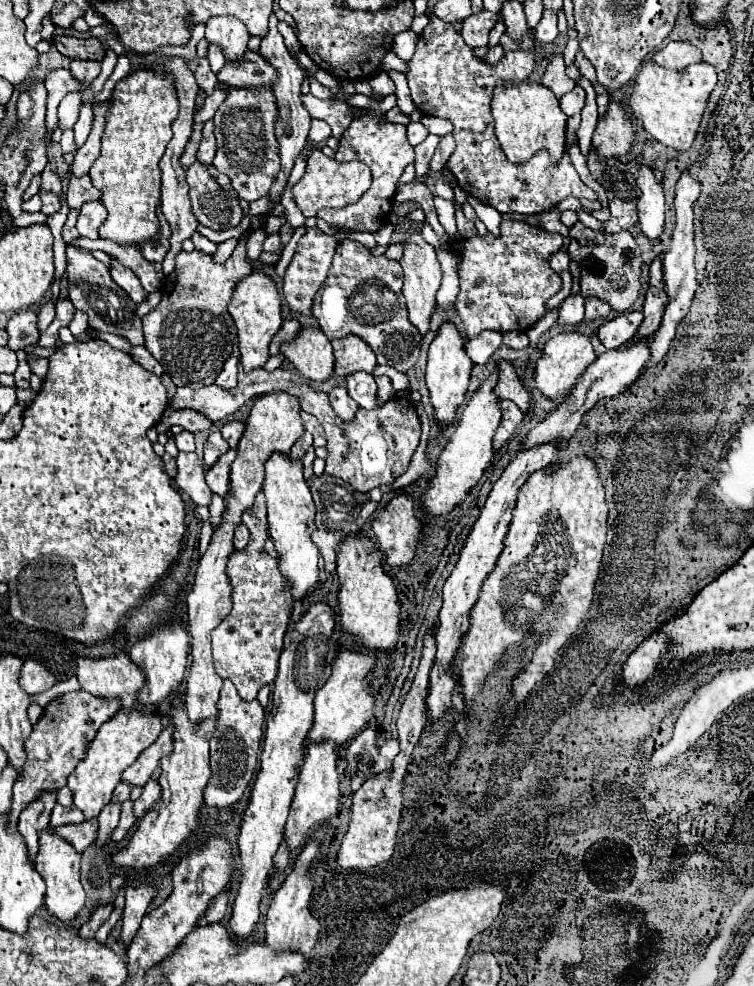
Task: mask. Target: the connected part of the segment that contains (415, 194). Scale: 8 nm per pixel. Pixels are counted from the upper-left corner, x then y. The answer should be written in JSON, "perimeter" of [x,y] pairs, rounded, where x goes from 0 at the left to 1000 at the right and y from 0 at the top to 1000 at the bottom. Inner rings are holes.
{"perimeter":[[[552,180],[549,184],[533,188],[533,190],[528,192],[528,196],[525,196],[525,202],[528,202],[528,204],[538,204],[538,202],[552,204],[552,206],[562,212],[565,224],[573,228],[573,232],[576,232],[584,240],[589,238],[589,232],[586,232],[586,228],[581,226],[581,220],[578,220],[578,212],[576,212],[576,206],[573,206],[573,196],[570,196],[570,192],[565,190],[565,186],[557,184],[557,180]]]}

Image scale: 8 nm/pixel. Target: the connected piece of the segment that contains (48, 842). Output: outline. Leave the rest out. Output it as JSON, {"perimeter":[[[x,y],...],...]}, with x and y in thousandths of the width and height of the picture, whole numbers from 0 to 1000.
{"perimeter":[[[69,841],[53,845],[53,863],[48,869],[48,883],[61,894],[61,922],[80,934],[98,934],[111,920],[111,902],[106,896],[106,865],[95,861],[82,849],[74,849]]]}

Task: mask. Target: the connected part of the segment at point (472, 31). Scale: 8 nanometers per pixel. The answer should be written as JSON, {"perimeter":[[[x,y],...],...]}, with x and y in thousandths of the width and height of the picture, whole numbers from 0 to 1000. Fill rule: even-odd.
{"perimeter":[[[639,11],[634,15],[623,15],[613,25],[613,38],[623,48],[645,48],[647,33],[660,21],[660,16],[650,11]]]}

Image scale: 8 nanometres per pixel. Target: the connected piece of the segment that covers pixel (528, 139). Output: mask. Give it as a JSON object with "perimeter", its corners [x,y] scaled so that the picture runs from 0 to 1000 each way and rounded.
{"perimeter":[[[658,84],[653,100],[653,117],[658,123],[658,139],[676,165],[698,165],[716,151],[729,155],[732,163],[743,163],[756,143],[751,139],[751,117],[743,111],[735,94],[716,84]]]}

